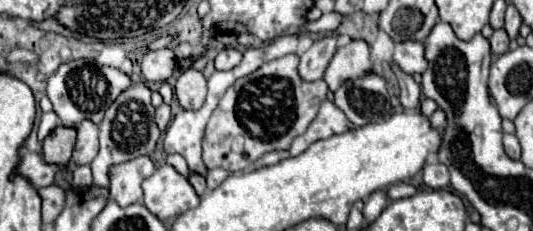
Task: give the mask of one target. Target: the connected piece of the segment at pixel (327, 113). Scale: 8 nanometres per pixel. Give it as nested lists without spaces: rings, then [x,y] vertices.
[[[326,100],[322,106],[320,106],[320,112],[318,116],[312,120],[312,124],[308,126],[308,130],[300,136],[296,136],[296,140],[290,144],[288,150],[280,150],[280,152],[268,152],[264,154],[258,162],[256,162],[256,168],[262,168],[262,166],[270,166],[270,164],[276,164],[284,158],[290,158],[290,156],[298,156],[300,152],[304,152],[304,148],[308,148],[312,142],[316,140],[322,140],[322,138],[330,138],[332,134],[342,134],[346,130],[350,130],[352,124],[350,120],[346,118],[346,114],[336,108],[334,102]]]

